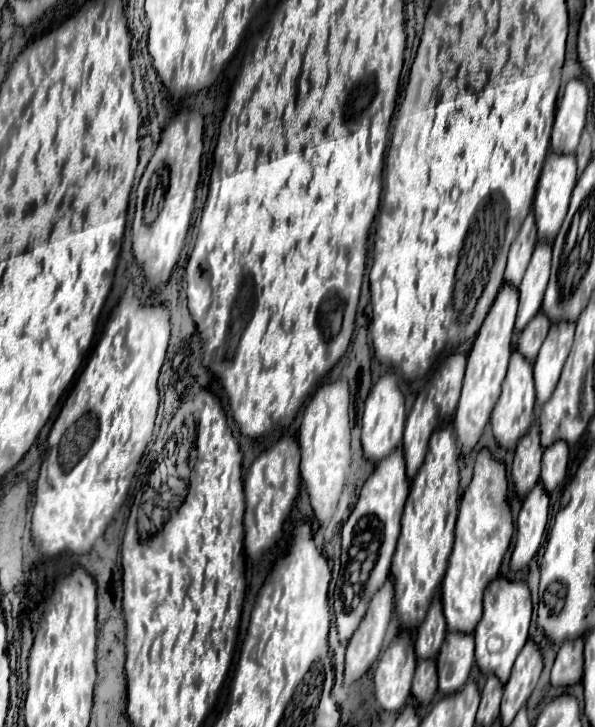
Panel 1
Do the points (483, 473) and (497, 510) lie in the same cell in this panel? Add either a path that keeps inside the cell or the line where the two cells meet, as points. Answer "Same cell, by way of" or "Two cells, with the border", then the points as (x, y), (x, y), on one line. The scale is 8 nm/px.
Same cell, by way of (491, 510)

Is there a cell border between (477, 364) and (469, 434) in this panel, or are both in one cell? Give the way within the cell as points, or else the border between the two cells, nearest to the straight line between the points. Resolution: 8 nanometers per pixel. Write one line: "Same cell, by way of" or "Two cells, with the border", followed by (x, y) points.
Same cell, by way of (464, 419)

